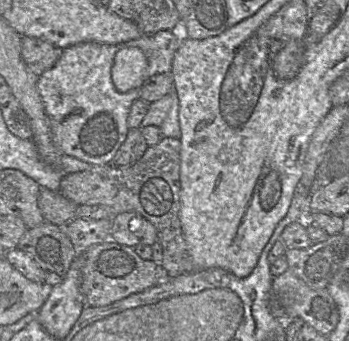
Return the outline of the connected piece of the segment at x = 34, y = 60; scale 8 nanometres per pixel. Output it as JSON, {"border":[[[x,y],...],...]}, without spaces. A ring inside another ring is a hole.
{"border":[[[22,37],[21,56],[28,69],[37,76],[51,68],[62,54],[61,48],[33,37]]]}

